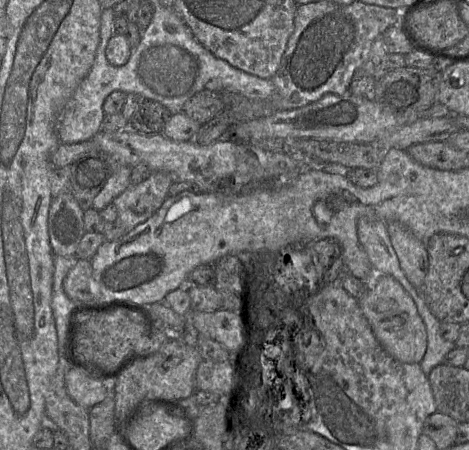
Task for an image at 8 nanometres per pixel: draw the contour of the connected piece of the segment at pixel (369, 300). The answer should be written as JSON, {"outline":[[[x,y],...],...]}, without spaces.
{"outline":[[[376,274],[371,281],[364,282],[367,289],[362,297],[356,299],[382,348],[400,362],[420,363],[427,348],[427,333],[410,295],[394,277],[387,274]]]}

